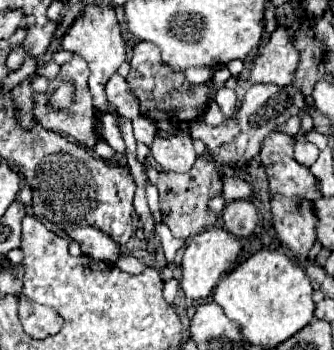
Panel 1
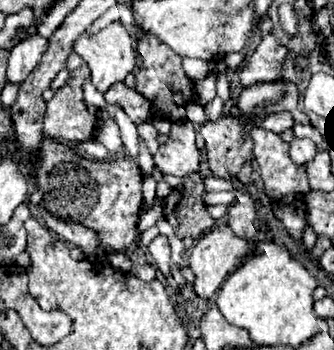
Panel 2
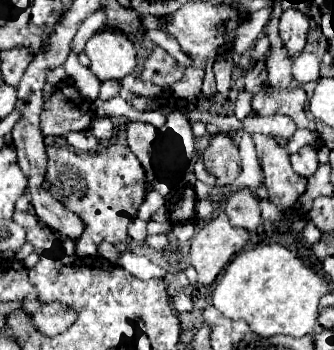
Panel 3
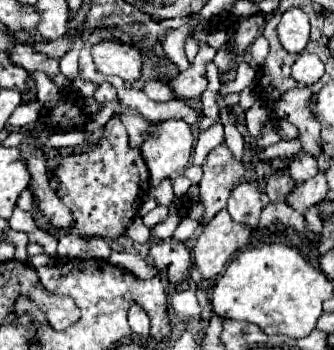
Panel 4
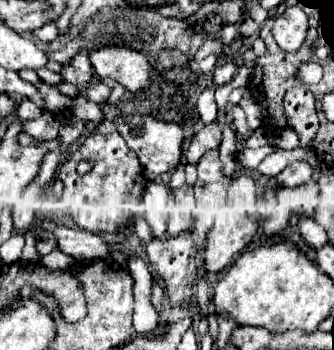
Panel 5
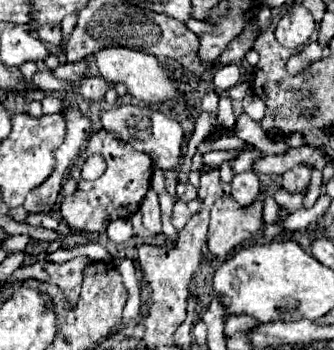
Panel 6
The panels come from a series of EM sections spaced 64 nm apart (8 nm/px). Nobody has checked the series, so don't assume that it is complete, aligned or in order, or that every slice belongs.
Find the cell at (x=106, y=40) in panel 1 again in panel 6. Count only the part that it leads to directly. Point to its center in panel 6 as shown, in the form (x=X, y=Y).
(x=144, y=77)

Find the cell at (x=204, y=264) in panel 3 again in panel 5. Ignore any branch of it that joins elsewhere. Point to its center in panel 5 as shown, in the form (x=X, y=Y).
(x=230, y=234)

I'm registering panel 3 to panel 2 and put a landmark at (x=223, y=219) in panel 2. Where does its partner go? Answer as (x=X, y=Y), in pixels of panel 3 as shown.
(x=220, y=214)

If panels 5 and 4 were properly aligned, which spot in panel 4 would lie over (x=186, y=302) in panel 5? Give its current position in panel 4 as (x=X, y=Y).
(x=183, y=299)

